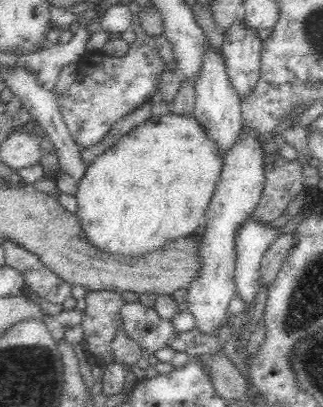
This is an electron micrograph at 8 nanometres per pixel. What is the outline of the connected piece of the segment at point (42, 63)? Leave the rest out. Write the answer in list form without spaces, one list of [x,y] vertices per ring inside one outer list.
[[[100,17],[87,20],[89,27],[81,27],[79,32],[73,34],[73,38],[66,43],[54,43],[46,46],[40,52],[31,52],[16,58],[18,64],[24,64],[29,71],[37,73],[38,84],[49,91],[55,90],[58,74],[64,65],[78,61],[85,53],[86,42],[94,32],[101,30]]]

